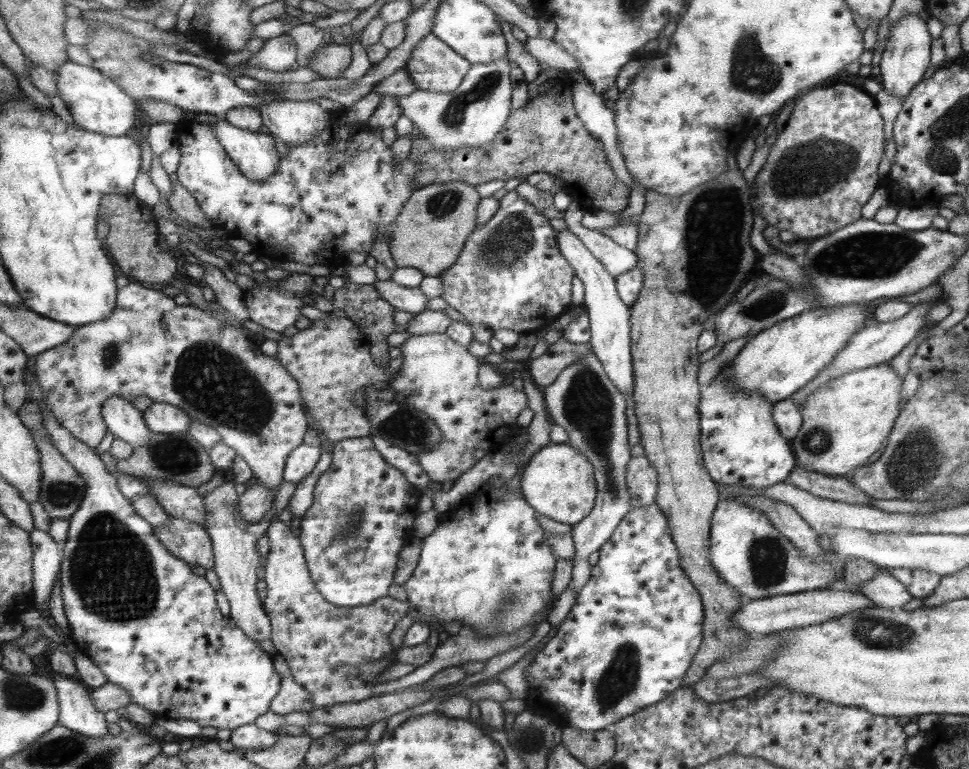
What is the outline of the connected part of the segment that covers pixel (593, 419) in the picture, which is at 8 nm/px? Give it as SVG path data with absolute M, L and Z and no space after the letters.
M585 351L585 355L581 359L566 366L557 378L546 387L541 389L541 393L545 402L547 418L555 422L567 433L567 444L571 445L575 450L583 453L586 459L590 461L591 468L594 471L594 480L597 484L597 498L593 510L589 511L585 519L581 519L574 528L571 528L570 535L572 537L573 547L575 547L575 558L573 558L571 568L571 580L567 584L567 588L574 591L575 597L579 589L586 586L586 582L590 579L591 572L587 558L591 552L597 552L603 547L613 535L615 527L621 522L623 516L631 508L630 493L626 486L626 466L630 462L629 446L627 444L627 427L625 420L625 400L622 393L619 392L617 386L606 375L602 368L602 363L592 351Z

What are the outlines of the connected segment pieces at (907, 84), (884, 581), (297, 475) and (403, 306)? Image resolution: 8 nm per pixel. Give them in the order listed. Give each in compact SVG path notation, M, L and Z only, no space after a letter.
M908 13L901 16L893 27L888 30L889 37L881 54L879 62L879 76L877 81L881 89L898 98L907 97L911 90L921 82L925 68L929 66L929 44L931 36L923 22L923 16L918 13Z
M880 571L874 574L873 579L859 584L857 592L873 602L876 607L886 609L899 609L912 598L910 592L907 592L895 577Z
M299 444L287 455L286 466L282 470L283 481L297 484L306 478L315 468L319 460L318 446Z
M390 279L383 282L376 280L371 286L393 309L409 312L412 315L426 310L428 299L419 291L419 288L404 288L394 284Z

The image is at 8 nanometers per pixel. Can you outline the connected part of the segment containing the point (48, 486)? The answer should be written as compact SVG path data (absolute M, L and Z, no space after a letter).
M33 434L33 436L35 436L35 441L39 445L43 463L43 486L41 494L39 494L39 501L51 520L70 520L85 500L87 492L85 479L53 442L47 440L45 436L39 436L39 434Z

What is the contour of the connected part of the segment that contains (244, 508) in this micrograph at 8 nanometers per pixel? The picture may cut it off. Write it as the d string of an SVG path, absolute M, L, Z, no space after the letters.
M255 483L239 489L237 510L239 518L253 523L265 518L265 513L271 508L273 491Z

